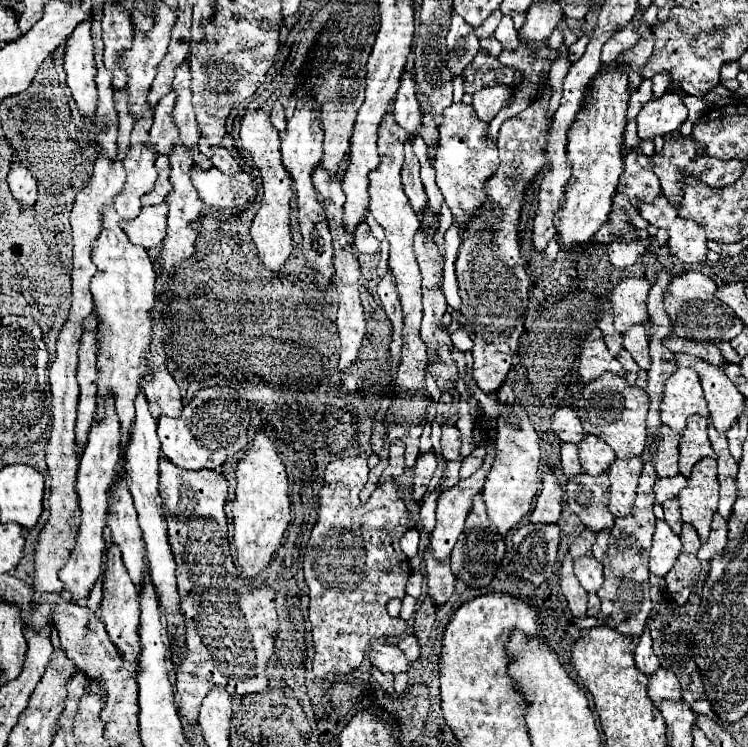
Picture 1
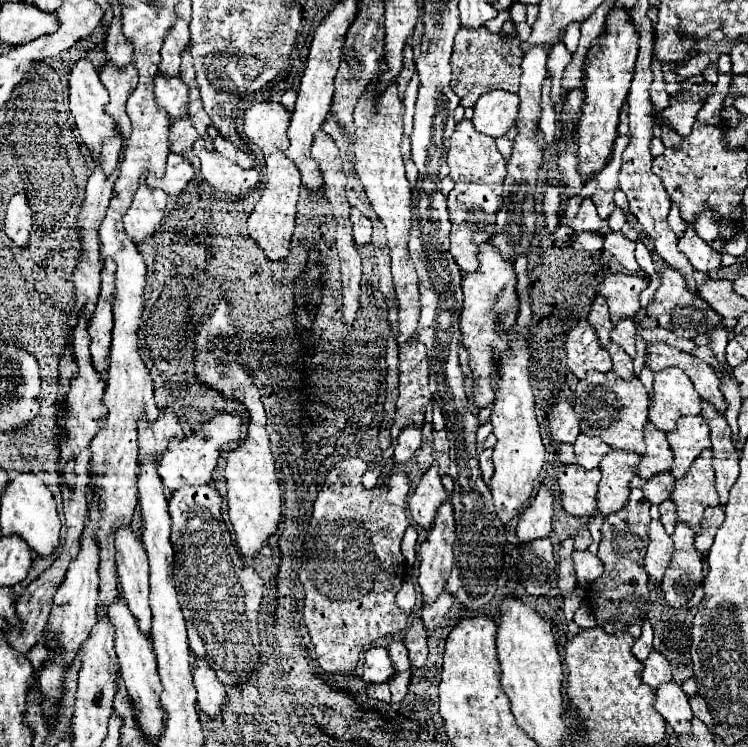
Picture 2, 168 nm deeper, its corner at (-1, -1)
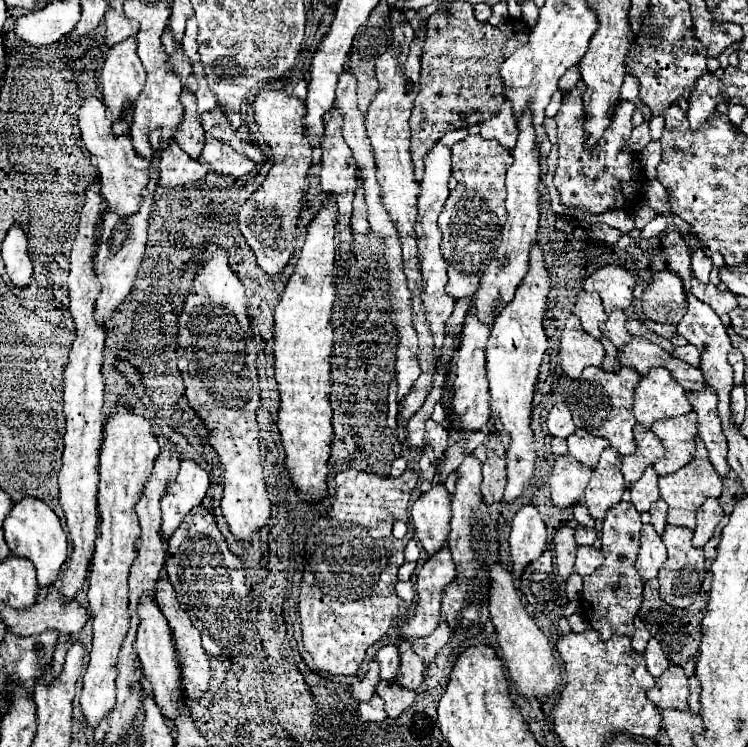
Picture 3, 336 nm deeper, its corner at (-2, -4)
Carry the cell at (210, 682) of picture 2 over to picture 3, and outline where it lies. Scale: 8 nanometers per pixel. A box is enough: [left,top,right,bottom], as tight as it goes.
[155,578,213,702]

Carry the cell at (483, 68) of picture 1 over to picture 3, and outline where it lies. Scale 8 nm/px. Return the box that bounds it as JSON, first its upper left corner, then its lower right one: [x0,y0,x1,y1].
[409,2,527,180]

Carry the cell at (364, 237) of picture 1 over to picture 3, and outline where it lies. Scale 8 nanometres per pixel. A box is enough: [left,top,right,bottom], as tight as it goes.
[351,182,369,234]

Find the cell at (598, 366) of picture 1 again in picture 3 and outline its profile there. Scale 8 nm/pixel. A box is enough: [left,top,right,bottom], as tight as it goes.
[559,314,605,378]

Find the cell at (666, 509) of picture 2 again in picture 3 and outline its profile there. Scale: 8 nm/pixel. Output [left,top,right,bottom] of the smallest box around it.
[649,500,667,536]

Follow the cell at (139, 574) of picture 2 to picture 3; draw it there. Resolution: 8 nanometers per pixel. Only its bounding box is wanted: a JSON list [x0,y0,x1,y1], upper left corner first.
[135,594,181,722]

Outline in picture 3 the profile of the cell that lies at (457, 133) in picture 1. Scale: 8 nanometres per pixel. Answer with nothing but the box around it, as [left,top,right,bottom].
[439,136,513,298]

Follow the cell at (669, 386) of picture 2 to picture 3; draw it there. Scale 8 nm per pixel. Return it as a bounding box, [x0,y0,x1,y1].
[633,368,693,428]

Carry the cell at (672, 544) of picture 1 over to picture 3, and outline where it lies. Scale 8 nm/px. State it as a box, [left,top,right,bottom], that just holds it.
[637,524,667,580]

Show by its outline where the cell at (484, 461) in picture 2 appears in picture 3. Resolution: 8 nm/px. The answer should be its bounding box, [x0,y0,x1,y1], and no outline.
[481,431,505,504]

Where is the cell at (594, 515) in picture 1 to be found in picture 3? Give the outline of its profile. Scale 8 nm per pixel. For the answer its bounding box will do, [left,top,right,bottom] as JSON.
[549,456,593,508]

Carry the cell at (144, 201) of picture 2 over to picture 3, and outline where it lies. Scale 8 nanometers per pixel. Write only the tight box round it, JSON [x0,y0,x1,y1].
[79,96,149,216]

